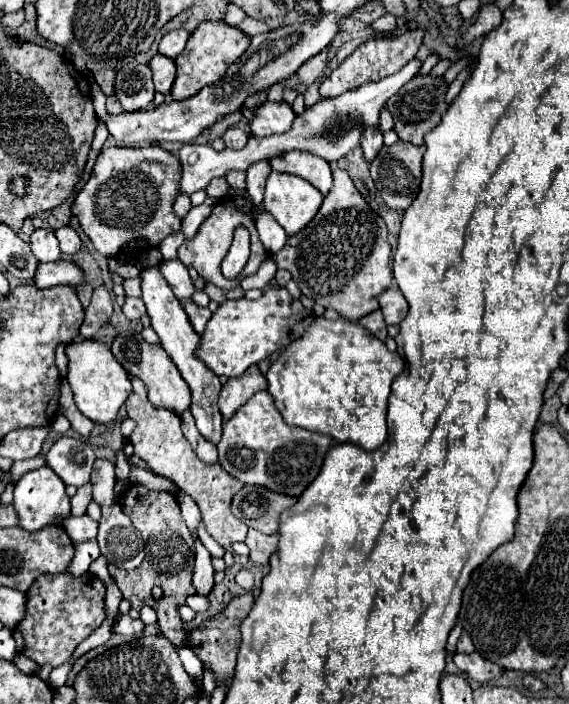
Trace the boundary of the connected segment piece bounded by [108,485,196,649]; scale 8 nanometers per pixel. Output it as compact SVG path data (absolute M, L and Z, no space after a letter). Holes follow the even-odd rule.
M132 485L122 497L120 505L126 515L134 513L134 527L144 535L146 543L146 559L144 563L134 571L122 571L118 567L110 567L110 575L118 589L122 591L124 599L132 603L136 611L140 611L144 605L152 607L158 613L160 631L164 637L168 637L178 649L186 647L188 633L182 627L178 607L186 603L188 595L194 595L196 589L192 585L192 573L194 573L194 543L190 537L190 531L180 515L180 507L174 495L170 493L158 493L158 491L140 491L138 485ZM152 587L160 587L164 591L162 601L152 599Z

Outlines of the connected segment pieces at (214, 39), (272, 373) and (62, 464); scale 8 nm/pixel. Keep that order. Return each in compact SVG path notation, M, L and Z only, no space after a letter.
M206 21L202 23L188 39L188 45L184 47L184 53L180 53L180 57L176 57L176 81L172 85L170 97L172 99L188 99L192 95L196 95L202 87L212 85L216 81L220 81L226 73L226 69L246 51L250 43L250 37L246 33L242 33L240 29L234 29L226 23L212 23Z
M316 317L312 325L304 331L304 335L294 339L282 351L278 361L270 365L266 379L268 393L274 397L274 405L288 425L324 433L334 437L338 443L354 443L364 447L366 451L374 451L388 437L386 413L390 385L402 371L404 359L398 353L390 353L386 345L372 333L368 333L362 325L346 319L330 321L324 317Z
M74 437L58 439L46 455L46 465L64 481L64 485L82 487L90 481L96 455L92 447Z

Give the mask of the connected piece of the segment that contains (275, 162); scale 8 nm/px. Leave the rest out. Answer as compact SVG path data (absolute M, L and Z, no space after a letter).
M300 151L282 153L280 157L270 157L268 163L270 163L272 171L298 175L298 177L310 181L322 193L328 193L328 189L332 187L330 165L312 153L300 153Z

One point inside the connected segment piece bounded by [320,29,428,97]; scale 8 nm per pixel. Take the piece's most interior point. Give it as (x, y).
(378, 58)

